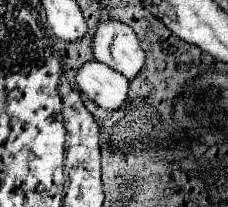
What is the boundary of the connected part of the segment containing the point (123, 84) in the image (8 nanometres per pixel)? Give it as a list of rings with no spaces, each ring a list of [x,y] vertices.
[[[100,62],[84,64],[76,74],[76,82],[96,106],[108,112],[118,110],[128,100],[128,78]]]

